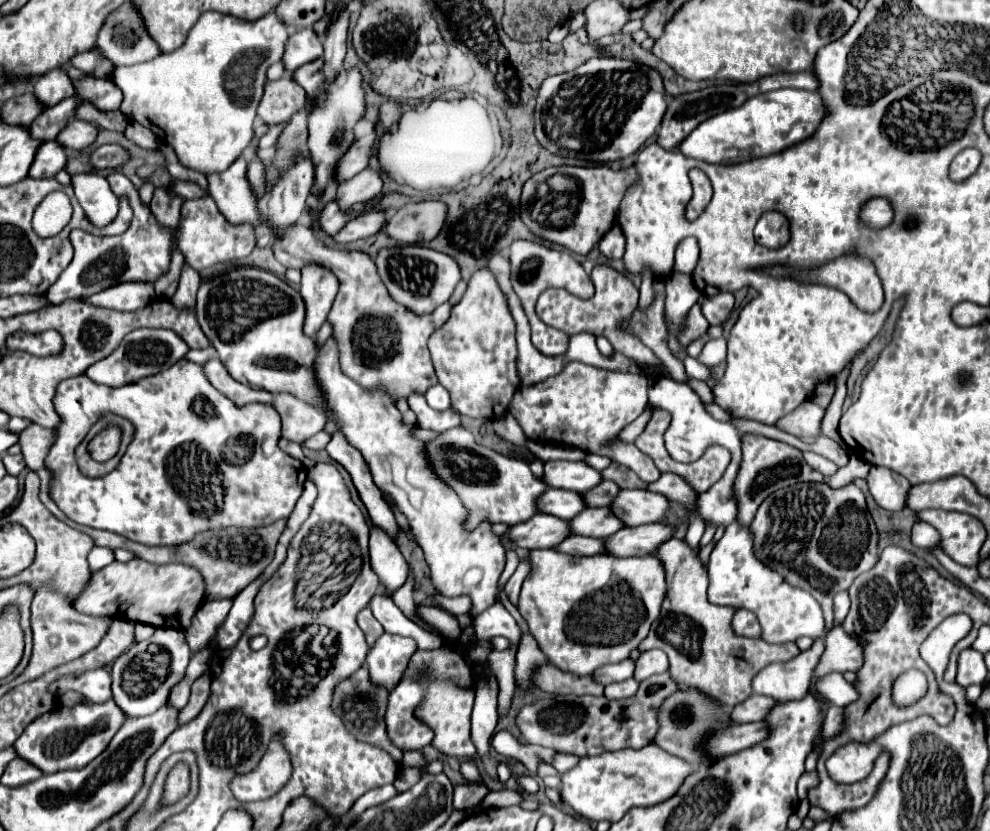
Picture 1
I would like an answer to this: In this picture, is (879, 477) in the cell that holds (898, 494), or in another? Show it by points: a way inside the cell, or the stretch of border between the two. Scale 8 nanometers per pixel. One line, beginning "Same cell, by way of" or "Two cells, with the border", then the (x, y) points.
Same cell, by way of (885, 490)

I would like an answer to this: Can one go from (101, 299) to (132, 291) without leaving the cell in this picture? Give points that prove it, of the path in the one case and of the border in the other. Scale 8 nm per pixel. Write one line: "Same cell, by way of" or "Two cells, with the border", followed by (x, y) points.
Same cell, by way of (117, 292)

